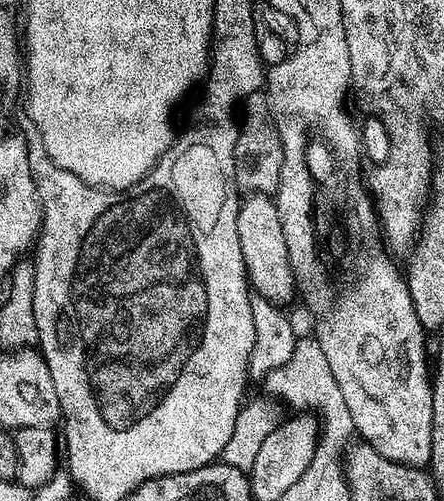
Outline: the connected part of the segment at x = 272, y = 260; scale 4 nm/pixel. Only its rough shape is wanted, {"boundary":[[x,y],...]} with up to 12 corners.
{"boundary":[[251,193],[234,219],[251,291],[295,297],[275,199]]}

